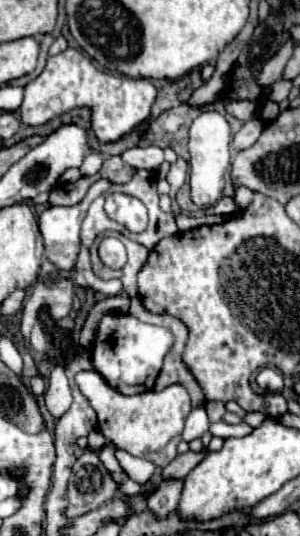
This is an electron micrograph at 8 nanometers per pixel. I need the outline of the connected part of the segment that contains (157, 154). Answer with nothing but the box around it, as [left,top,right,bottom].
[123,146,165,172]

